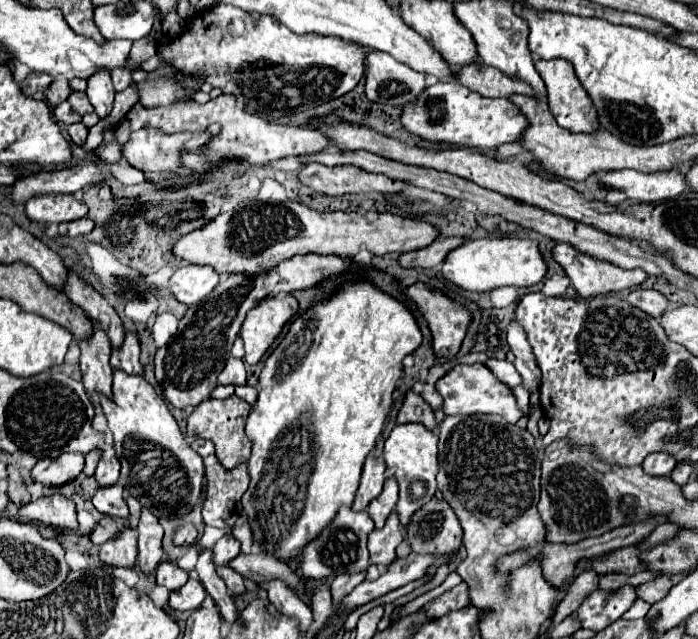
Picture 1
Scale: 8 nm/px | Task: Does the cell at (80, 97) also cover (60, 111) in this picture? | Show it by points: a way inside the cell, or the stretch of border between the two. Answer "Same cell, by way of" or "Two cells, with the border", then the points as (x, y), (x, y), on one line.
Two cells, with the border (67, 101), (73, 107), (73, 110), (76, 110), (82, 117)

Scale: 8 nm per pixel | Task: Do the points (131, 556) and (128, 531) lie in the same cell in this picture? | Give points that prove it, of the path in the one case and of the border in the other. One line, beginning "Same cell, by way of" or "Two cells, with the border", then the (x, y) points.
Same cell, by way of (127, 544)

